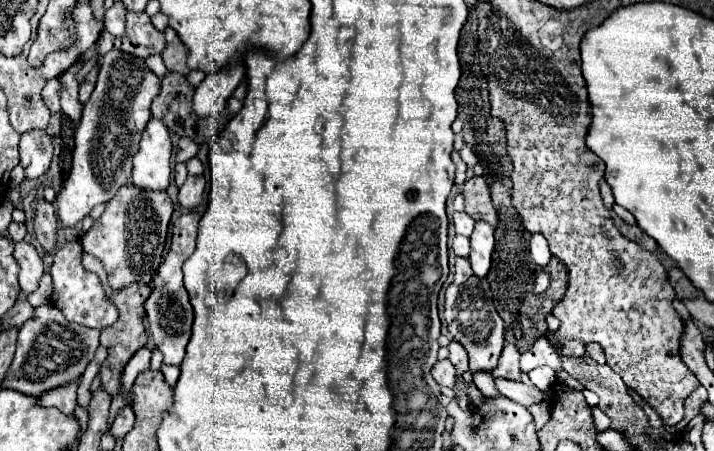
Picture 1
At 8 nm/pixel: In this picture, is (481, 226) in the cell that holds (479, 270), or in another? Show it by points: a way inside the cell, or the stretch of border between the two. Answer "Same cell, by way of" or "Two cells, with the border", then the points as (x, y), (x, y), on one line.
Same cell, by way of (486, 261)

